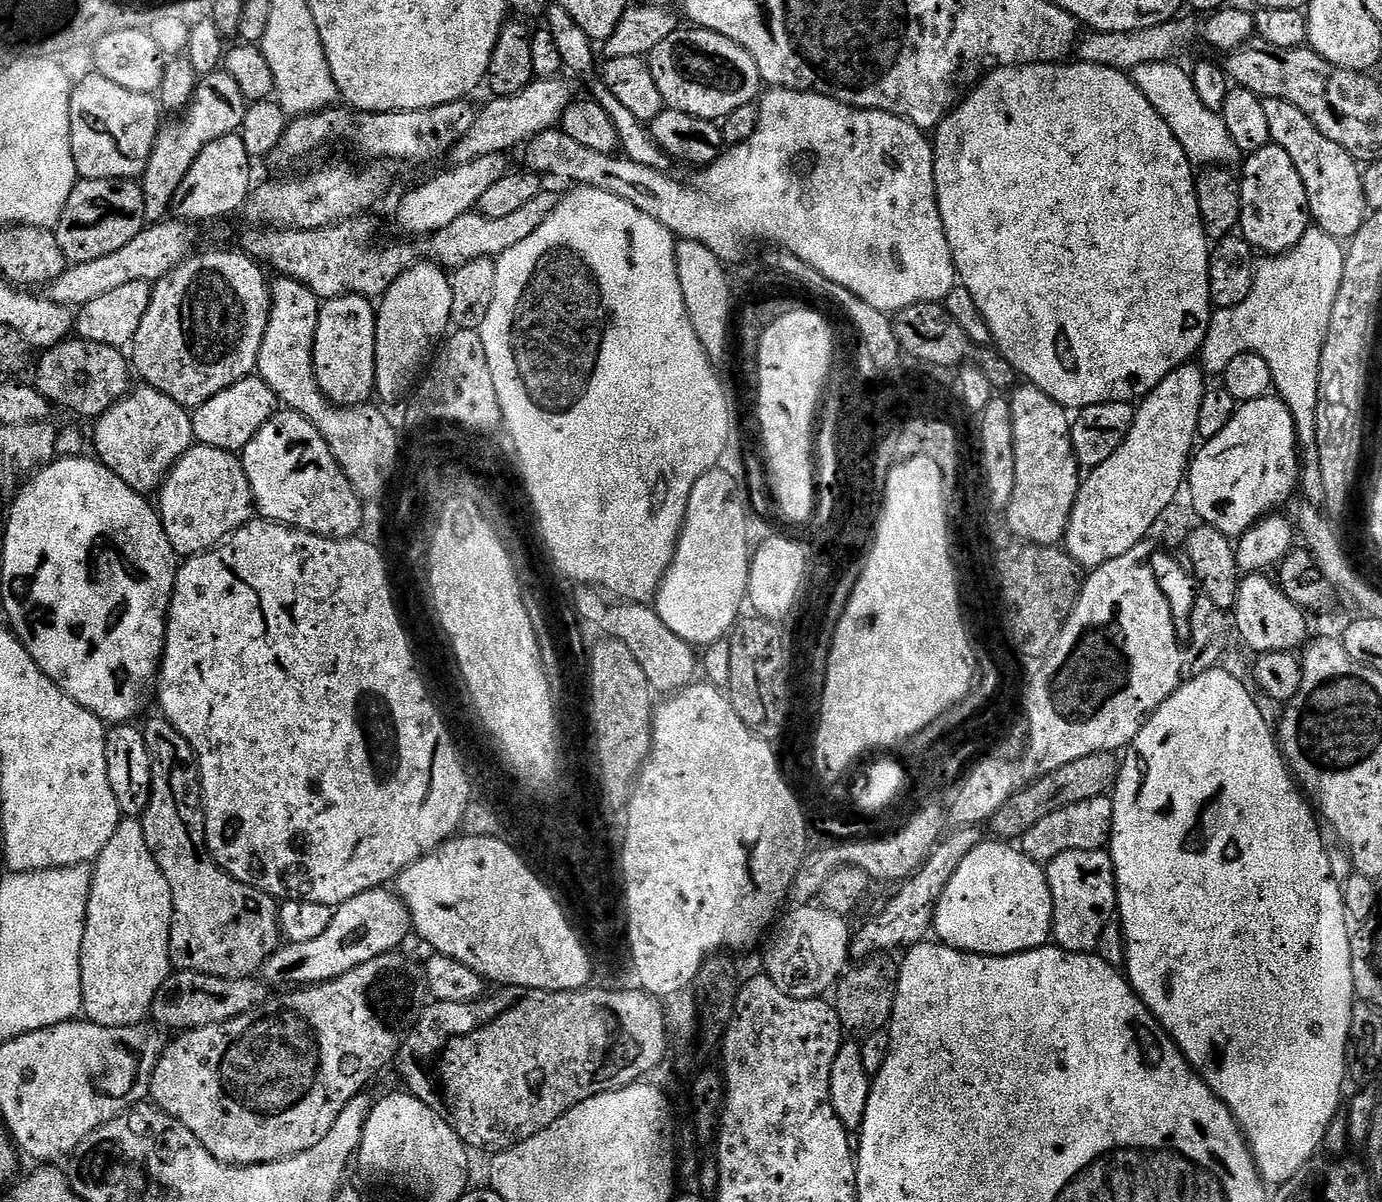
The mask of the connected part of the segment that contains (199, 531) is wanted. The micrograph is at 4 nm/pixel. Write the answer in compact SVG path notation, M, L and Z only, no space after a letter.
M189 446L165 466L154 485L155 491L168 492L164 501L155 505L156 517L165 533L181 536L204 548L211 540L219 541L253 515L250 476L244 473L245 461L241 457L240 461L236 455L226 448Z

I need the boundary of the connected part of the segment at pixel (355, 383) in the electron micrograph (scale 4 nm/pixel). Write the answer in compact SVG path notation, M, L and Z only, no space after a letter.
M344 296L340 300L329 300L321 303L318 308L316 320L316 365L320 377L329 386L341 384L352 398L364 398L376 388L376 326L378 316L375 311L368 309L364 298Z

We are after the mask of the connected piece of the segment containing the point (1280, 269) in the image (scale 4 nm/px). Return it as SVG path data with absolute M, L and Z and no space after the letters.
M1301 250L1278 261L1261 261L1257 267L1254 291L1245 302L1233 304L1216 317L1206 346L1193 362L1190 373L1205 383L1211 377L1223 379L1228 369L1245 355L1247 348L1257 348L1284 379L1284 388L1292 404L1308 418L1315 417L1322 404L1322 352L1330 328L1345 272L1345 251L1308 252Z

